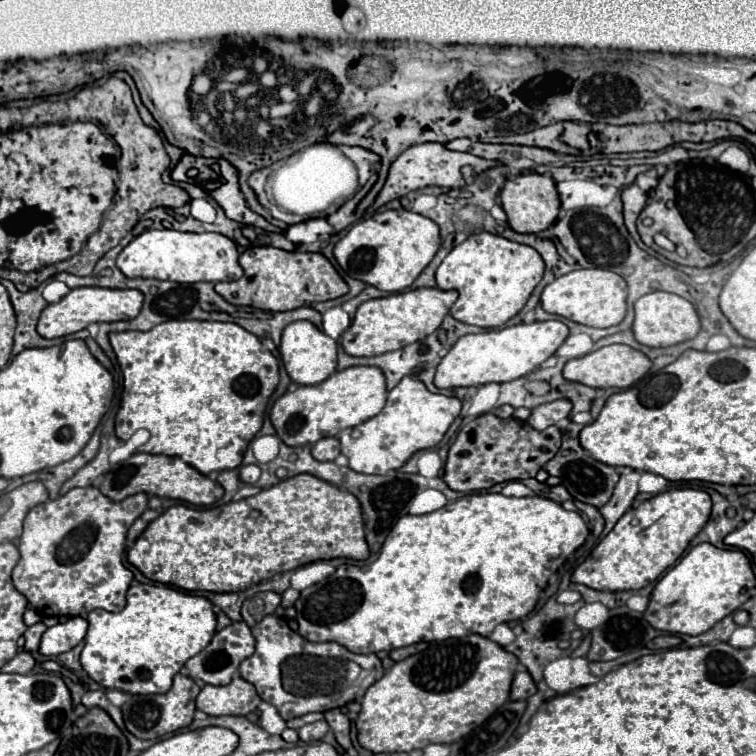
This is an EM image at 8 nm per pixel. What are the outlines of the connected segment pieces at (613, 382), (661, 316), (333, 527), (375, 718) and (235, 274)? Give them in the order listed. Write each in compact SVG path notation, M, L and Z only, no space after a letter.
M612 344L612 346L604 346L596 352L590 352L582 358L574 358L570 362L566 362L562 376L570 382L578 382L590 388L630 388L634 382L638 382L648 370L650 370L652 362L638 350L624 346L624 344Z
M650 292L642 296L634 304L634 312L636 312L636 318L632 324L634 338L640 344L650 348L664 348L664 346L674 346L674 344L692 340L700 330L700 320L694 306L688 300L670 292Z
M298 474L286 478L260 494L246 500L228 502L206 510L194 510L186 504L170 506L140 534L136 544L128 550L128 562L136 566L146 578L176 586L180 590L200 592L240 592L274 574L290 572L318 560L352 558L366 560L368 548L364 540L364 520L358 500L350 492L324 482L312 474Z
M468 634L456 640L434 642L426 652L418 652L396 662L378 682L366 690L362 698L362 710L356 718L358 742L364 750L374 754L412 752L416 748L426 748L428 744L458 742L462 736L484 724L508 700L514 672L518 672L518 658L490 638Z
M146 230L118 254L116 266L126 278L156 278L180 284L230 282L244 274L238 264L236 244L216 232L190 234L178 230Z

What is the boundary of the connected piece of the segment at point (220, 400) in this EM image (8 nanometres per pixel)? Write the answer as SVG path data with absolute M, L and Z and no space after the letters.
M168 320L150 332L110 334L110 344L124 374L122 404L116 414L116 436L126 442L136 430L150 430L150 442L140 446L146 454L178 456L202 474L234 470L262 428L262 418L272 392L278 386L278 360L254 334L232 322Z

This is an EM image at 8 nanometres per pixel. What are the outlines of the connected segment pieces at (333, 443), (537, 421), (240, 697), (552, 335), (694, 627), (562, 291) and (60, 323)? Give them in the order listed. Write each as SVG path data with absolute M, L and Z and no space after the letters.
M322 438L316 444L312 444L312 456L320 462L328 462L328 460L336 460L336 456L340 454L340 444L338 438Z
M556 400L556 402L550 402L550 404L542 404L542 406L532 410L528 424L536 430L546 430L548 426L554 426L560 420L568 418L570 410L572 410L572 404L568 400Z
M234 676L228 686L204 686L196 698L196 708L208 716L248 716L260 702L254 684Z
M560 320L516 324L480 334L466 334L440 360L434 384L436 388L462 388L462 386L482 386L490 382L496 384L512 382L520 376L530 374L546 358L556 354L562 340L566 340L566 336L568 328Z
M698 544L654 586L644 620L662 632L698 636L736 612L750 598L752 590L754 574L750 560L742 550L722 550L712 544Z
M604 268L574 270L548 284L540 296L540 304L546 312L572 322L592 328L610 328L620 324L626 316L626 282L622 276Z
M74 288L60 302L48 304L38 320L38 334L44 338L62 338L88 328L92 322L120 322L136 318L142 310L142 292L110 288Z

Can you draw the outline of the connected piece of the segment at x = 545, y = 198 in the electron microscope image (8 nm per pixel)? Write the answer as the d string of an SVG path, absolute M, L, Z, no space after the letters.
M522 174L504 184L500 190L500 204L508 216L508 224L512 230L522 234L534 234L550 228L560 212L560 196L556 190L556 182L552 176L542 174Z

